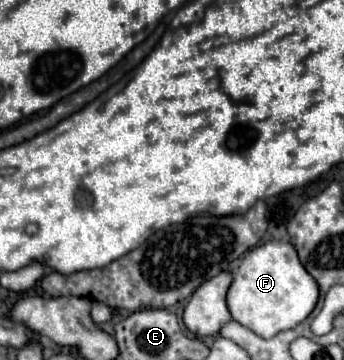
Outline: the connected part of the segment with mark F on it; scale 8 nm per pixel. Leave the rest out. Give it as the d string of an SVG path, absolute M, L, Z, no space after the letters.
M270 240L252 248L244 256L226 298L230 314L236 322L250 328L262 338L270 338L276 332L290 330L304 322L314 310L318 294L318 284L306 272L304 264L296 254L296 248L290 242Z

